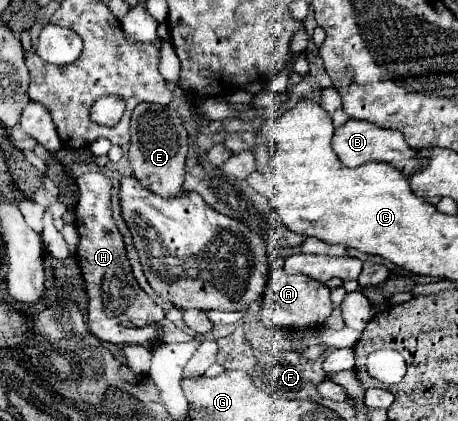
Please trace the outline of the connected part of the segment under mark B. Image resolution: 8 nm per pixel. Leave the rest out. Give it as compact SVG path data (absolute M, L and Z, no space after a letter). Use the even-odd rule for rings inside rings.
M348 120L344 126L336 128L332 146L334 146L338 158L342 160L342 164L348 168L356 168L356 166L362 166L368 162L386 162L386 164L392 164L394 168L398 168L400 172L404 172L406 176L412 176L412 172L420 170L424 164L424 158L420 158L418 152L406 144L404 136L398 130L384 130L384 128L378 128L378 126L374 126L370 122L362 122L362 120Z

